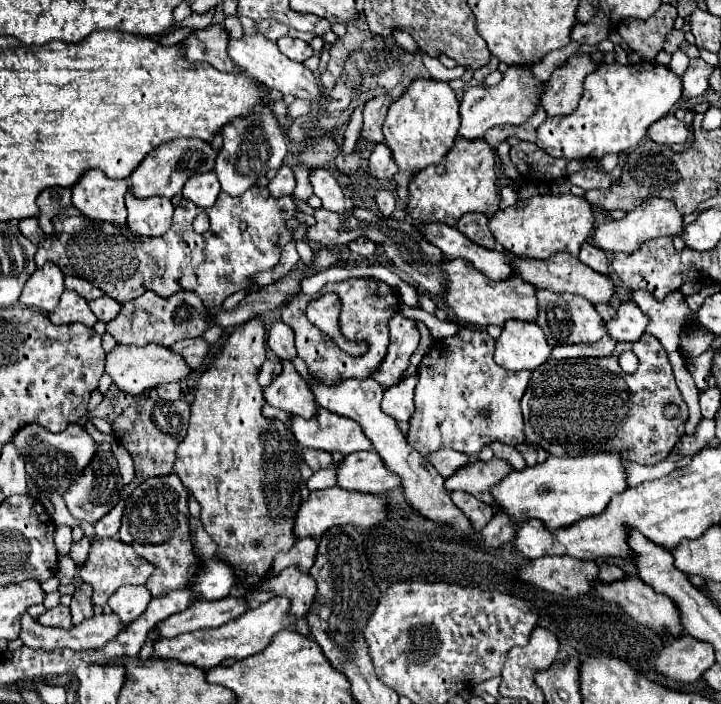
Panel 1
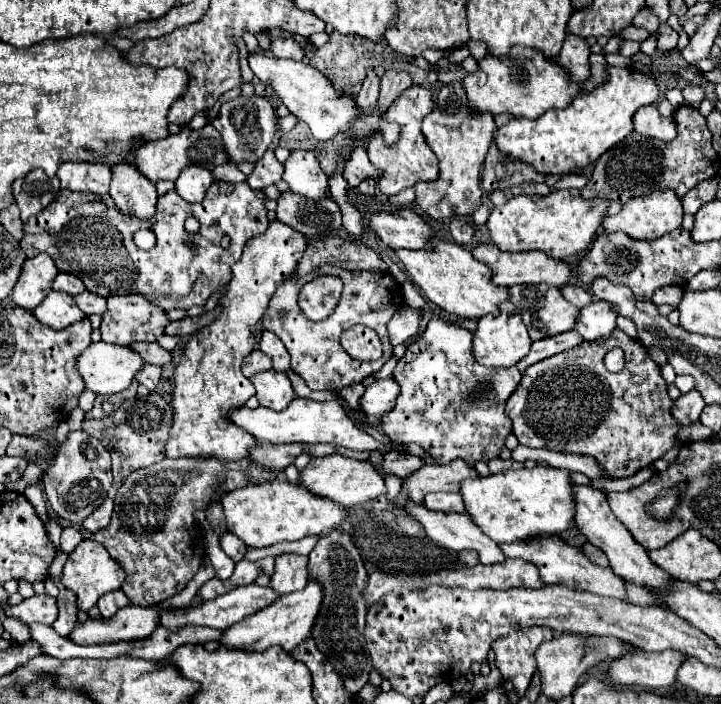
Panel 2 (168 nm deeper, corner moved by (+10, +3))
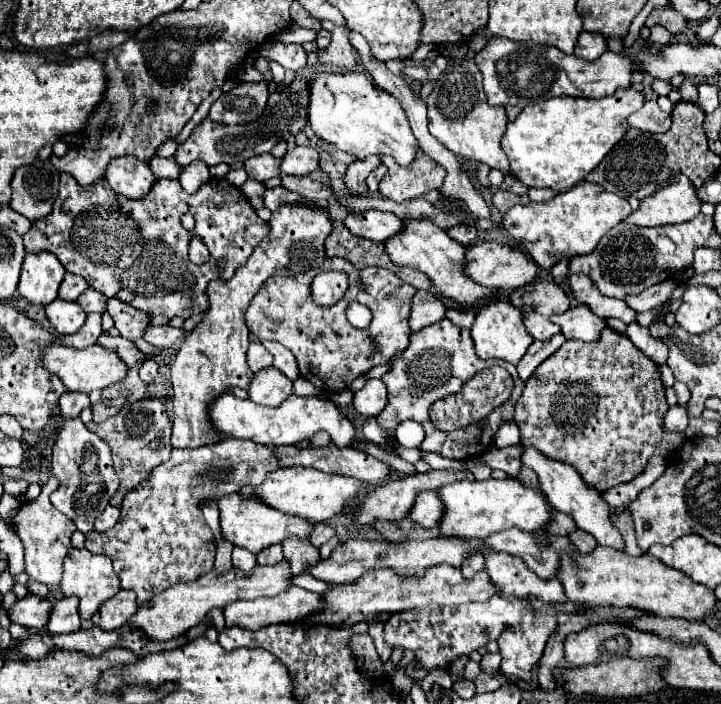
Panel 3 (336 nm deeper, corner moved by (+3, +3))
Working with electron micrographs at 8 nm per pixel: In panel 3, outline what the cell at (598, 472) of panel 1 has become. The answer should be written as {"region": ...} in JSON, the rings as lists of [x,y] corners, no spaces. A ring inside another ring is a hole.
{"region":[[[508,476],[504,480],[488,478],[484,482],[458,480],[444,490],[436,490],[444,504],[444,518],[438,530],[446,536],[466,536],[466,538],[486,538],[490,534],[520,528],[520,530],[542,530],[552,522],[552,512],[544,490],[538,486],[524,486],[520,480]]]}

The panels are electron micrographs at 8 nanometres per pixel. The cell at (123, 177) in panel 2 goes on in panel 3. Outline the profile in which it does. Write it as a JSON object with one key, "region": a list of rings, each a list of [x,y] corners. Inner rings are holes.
{"region":[[[122,156],[108,164],[106,180],[114,192],[138,200],[152,190],[156,176],[152,174],[148,162],[142,162],[136,156]]]}

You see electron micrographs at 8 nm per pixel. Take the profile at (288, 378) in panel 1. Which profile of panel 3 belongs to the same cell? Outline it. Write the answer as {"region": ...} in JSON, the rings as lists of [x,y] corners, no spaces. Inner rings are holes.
{"region":[[[274,366],[258,370],[248,390],[250,400],[264,406],[280,406],[290,394],[292,394],[292,380],[288,380]]]}

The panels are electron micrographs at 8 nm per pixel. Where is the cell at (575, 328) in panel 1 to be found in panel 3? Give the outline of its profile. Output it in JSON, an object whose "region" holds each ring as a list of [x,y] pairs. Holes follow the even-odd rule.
{"region":[[[554,282],[526,284],[512,292],[510,300],[516,308],[520,308],[526,330],[536,340],[550,340],[554,334],[560,334],[560,326],[550,318],[570,308],[568,294]]]}

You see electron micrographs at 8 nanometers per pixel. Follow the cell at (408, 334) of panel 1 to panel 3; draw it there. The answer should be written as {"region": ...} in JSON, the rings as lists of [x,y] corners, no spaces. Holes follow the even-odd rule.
{"region":[[[418,290],[412,298],[412,312],[408,326],[412,332],[418,332],[430,324],[436,324],[444,318],[444,304],[442,300],[428,290]]]}

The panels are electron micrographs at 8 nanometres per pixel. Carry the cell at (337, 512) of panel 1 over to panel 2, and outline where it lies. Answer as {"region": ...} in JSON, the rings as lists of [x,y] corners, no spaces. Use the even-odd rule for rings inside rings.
{"region":[[[283,478],[267,484],[249,484],[245,488],[227,492],[221,498],[221,506],[227,530],[251,548],[267,548],[277,542],[301,540],[315,534],[329,534],[345,520],[345,508],[335,506],[331,500],[317,498],[301,486],[291,484]]]}

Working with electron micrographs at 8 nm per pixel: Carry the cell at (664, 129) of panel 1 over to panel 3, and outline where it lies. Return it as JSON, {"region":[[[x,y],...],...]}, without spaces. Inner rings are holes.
{"region":[[[648,100],[638,112],[628,116],[628,122],[632,128],[638,128],[642,132],[650,132],[650,134],[664,134],[670,130],[670,114],[660,110],[656,100]]]}

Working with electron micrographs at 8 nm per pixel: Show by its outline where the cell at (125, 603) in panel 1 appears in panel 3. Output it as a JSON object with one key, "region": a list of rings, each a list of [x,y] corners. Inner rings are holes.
{"region":[[[120,590],[116,596],[108,598],[104,606],[100,606],[100,628],[102,630],[118,630],[128,618],[136,612],[136,594],[132,590]]]}

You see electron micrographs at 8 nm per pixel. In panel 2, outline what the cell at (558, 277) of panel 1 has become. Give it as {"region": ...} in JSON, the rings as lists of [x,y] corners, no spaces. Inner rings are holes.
{"region":[[[477,244],[473,250],[471,250],[473,258],[483,262],[485,266],[489,266],[491,270],[491,278],[497,286],[513,286],[513,284],[549,284],[549,286],[563,286],[571,280],[573,276],[573,268],[567,264],[567,262],[559,262],[555,258],[549,258],[541,252],[521,252],[521,254],[511,254],[511,252],[503,252],[499,250],[495,244]]]}

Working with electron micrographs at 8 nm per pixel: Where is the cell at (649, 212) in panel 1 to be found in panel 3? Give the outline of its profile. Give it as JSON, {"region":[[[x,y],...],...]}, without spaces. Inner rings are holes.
{"region":[[[680,174],[656,194],[644,198],[640,208],[632,212],[624,222],[646,228],[680,224],[696,218],[700,214],[700,204],[702,202],[696,198],[694,186]]]}

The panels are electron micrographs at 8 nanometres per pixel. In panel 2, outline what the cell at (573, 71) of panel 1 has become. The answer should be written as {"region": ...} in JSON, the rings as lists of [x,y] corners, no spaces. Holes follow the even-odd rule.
{"region":[[[569,34],[563,42],[563,50],[557,56],[557,60],[575,82],[581,82],[589,78],[589,54],[589,44],[581,36]]]}

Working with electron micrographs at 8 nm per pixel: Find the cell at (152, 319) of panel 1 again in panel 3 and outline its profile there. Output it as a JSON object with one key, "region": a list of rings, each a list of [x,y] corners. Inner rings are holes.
{"region":[[[118,298],[108,300],[108,314],[112,316],[120,336],[130,340],[142,338],[146,334],[146,328],[150,326],[150,316],[146,312],[140,312]]]}

